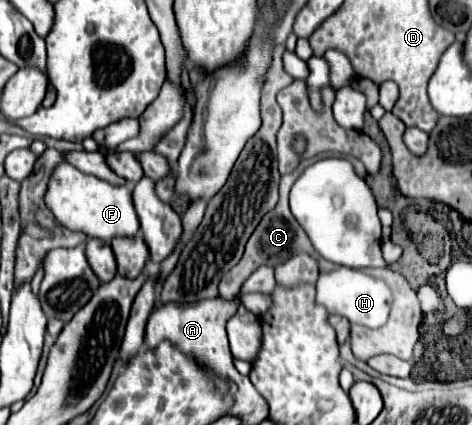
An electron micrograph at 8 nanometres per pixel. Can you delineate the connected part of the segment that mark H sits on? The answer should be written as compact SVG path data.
M339 268L327 274L321 274L317 280L315 304L323 306L329 314L339 314L351 324L363 324L367 328L379 328L389 318L391 308L391 290L383 280L375 280L363 272L351 268Z

